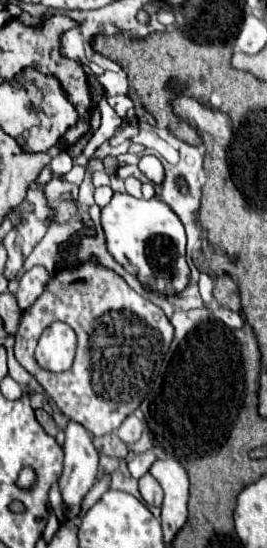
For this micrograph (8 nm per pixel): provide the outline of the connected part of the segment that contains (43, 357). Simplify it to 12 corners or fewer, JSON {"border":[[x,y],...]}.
{"border":[[53,321],[37,343],[41,369],[73,365],[75,331]]}

